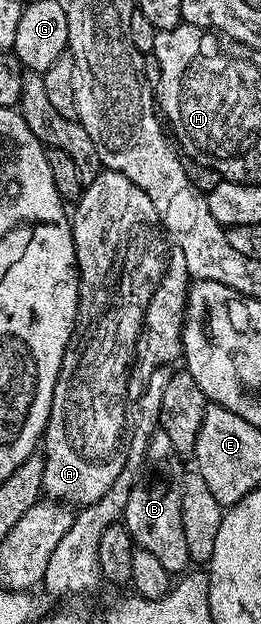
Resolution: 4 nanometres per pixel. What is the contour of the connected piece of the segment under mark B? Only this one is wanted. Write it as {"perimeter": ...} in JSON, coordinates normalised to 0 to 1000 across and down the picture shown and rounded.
{"perimeter":[[[602,691],[582,696],[552,729],[548,748],[490,798],[475,840],[506,857],[517,875],[590,891],[628,915],[697,921],[732,910],[720,869],[705,864],[705,845],[690,838],[690,793],[697,792],[701,728],[659,716],[659,704]]]}

